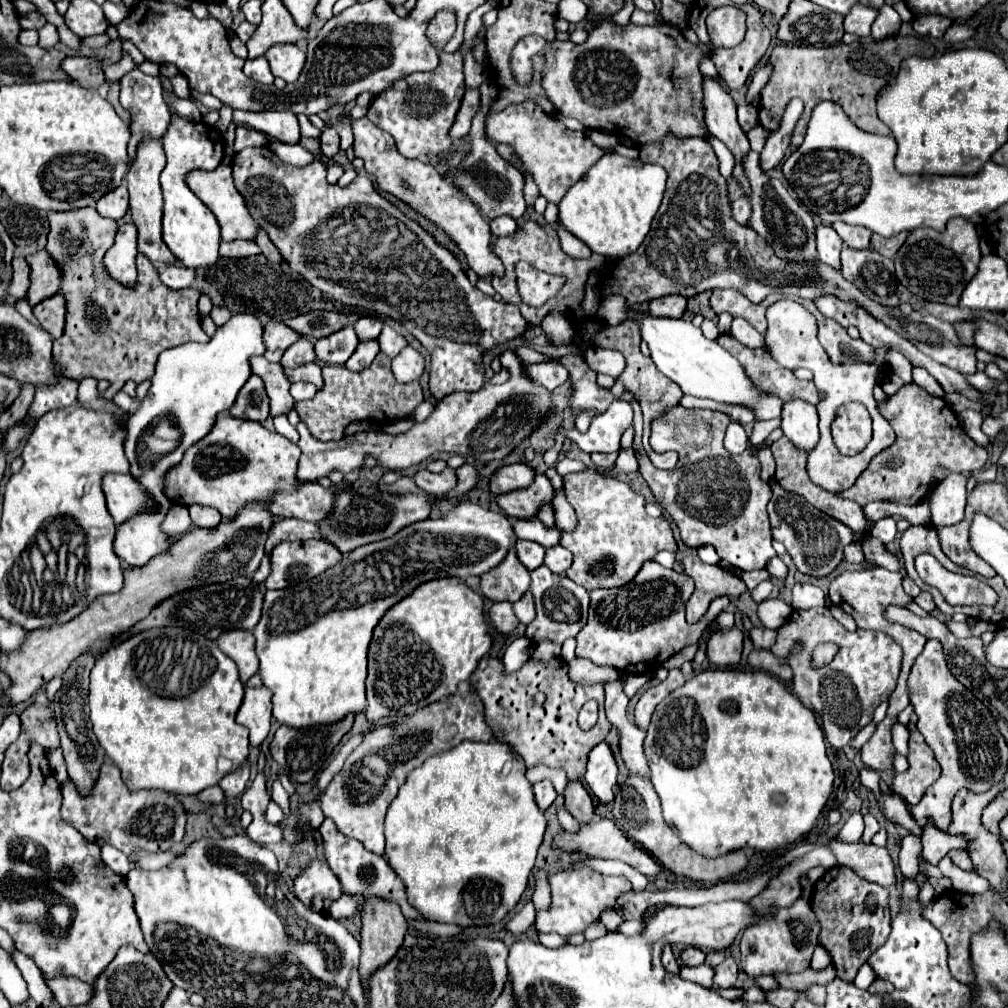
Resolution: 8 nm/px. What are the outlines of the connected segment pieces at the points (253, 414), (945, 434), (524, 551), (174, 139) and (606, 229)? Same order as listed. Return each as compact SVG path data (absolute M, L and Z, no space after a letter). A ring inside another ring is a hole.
M250 376L248 382L242 386L238 392L238 398L234 406L230 408L230 414L234 418L242 420L254 420L254 422L264 422L270 414L270 400L264 388L264 382L260 376Z
M904 384L896 394L888 396L888 400L878 405L878 411L890 422L896 432L896 442L882 450L876 458L870 460L868 468L858 476L858 482L848 490L840 492L848 500L856 500L860 506L866 506L874 500L896 502L896 504L918 504L924 500L936 480L936 468L944 468L948 472L974 472L980 470L986 462L986 450L978 446L956 420L954 410L946 400L924 392L924 388L916 388L916 384ZM892 458L900 458L902 464L898 470L888 470L884 464Z
M518 540L516 542L516 552L518 552L518 560L528 568L528 570L536 570L538 566L542 566L544 562L544 546L536 544L536 542L528 542L528 540Z
M170 112L168 132L162 136L164 152L168 164L160 176L164 190L164 218L162 218L162 238L172 254L188 268L198 268L204 264L214 264L220 258L220 226L214 214L188 190L184 184L186 172L194 168L214 170L224 158L224 140L220 132L216 136L216 128L204 122L190 122L176 112Z
M606 154L596 162L596 168L588 170L560 200L558 204L558 222L570 232L576 234L592 252L602 256L624 258L642 244L646 234L650 232L650 224L660 208L662 194L666 186L666 170L658 164L644 164L640 160L630 160L620 154Z

